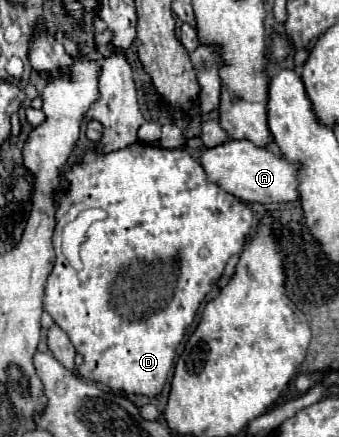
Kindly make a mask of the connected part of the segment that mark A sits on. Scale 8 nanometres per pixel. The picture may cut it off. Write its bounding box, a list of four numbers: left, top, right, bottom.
[199,139,299,203]

